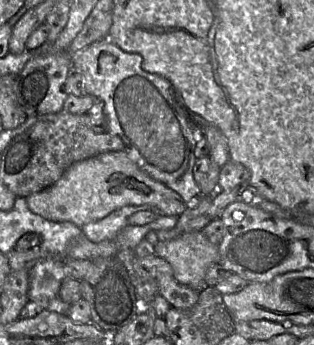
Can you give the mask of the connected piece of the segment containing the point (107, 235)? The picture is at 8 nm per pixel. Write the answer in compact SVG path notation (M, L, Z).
M148 204L127 205L98 221L84 225L81 229L91 242L99 243L105 240L112 240L128 225L130 216L144 210L154 210L158 215L161 215L157 209Z

